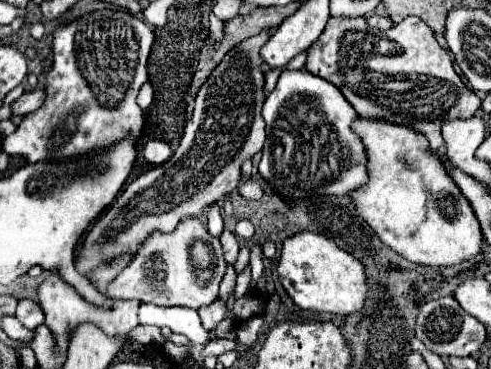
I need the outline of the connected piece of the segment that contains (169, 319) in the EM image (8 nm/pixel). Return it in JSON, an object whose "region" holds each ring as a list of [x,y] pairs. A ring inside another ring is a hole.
{"region":[[[141,305],[139,321],[143,325],[157,325],[169,327],[173,333],[185,335],[191,343],[207,343],[209,333],[203,329],[201,319],[195,309],[187,307],[155,307],[155,305]]]}

